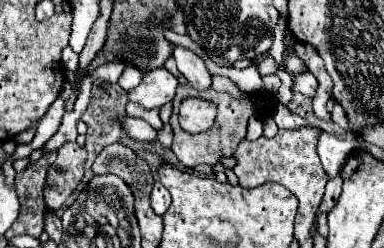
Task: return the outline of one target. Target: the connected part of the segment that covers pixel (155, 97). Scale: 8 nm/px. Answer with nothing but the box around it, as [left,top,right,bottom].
[129,69,177,107]

